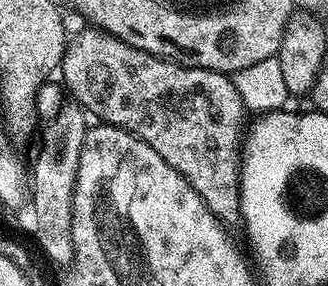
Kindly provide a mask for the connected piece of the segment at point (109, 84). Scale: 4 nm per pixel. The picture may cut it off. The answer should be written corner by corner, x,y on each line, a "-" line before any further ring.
89,30
74,39
72,36
61,59
59,75
68,94
94,120
122,127
151,145
189,182
222,224
238,222
247,110
232,78
223,72
185,67
117,41
105,31

